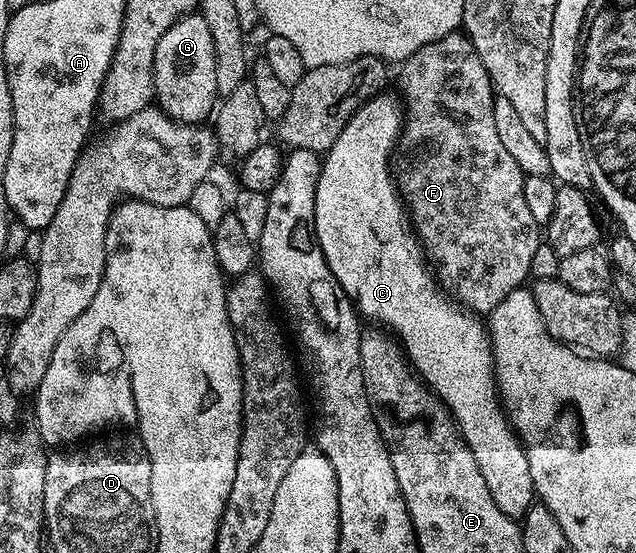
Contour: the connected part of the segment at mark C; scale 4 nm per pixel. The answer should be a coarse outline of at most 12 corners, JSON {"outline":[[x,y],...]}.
{"outline":[[375,94],[325,151],[314,239],[396,335],[500,510],[536,502],[487,323],[442,290]]}

